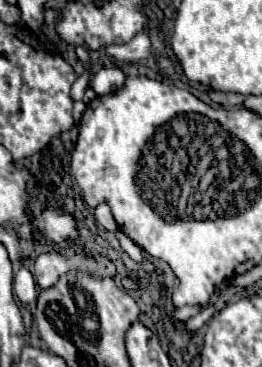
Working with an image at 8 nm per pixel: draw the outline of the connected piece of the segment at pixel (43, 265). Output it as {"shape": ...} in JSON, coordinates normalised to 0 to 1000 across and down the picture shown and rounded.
{"shape":[[[168,689],[137,706],[130,760],[153,787],[191,787],[191,777],[206,777],[237,744],[260,744],[260,711],[237,689]]]}

